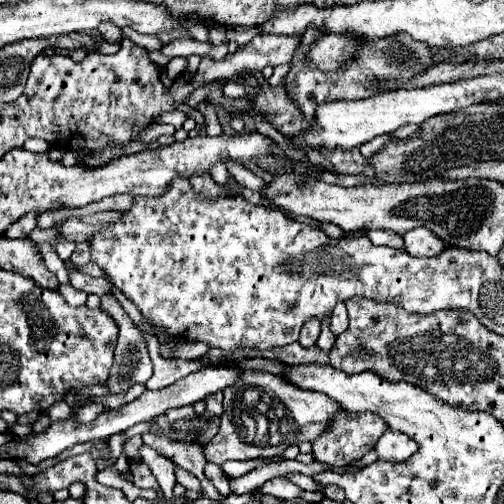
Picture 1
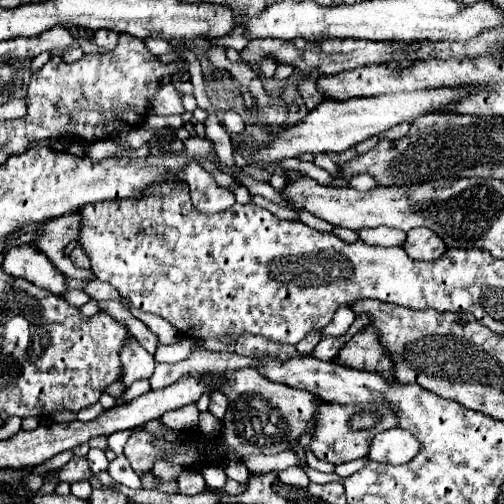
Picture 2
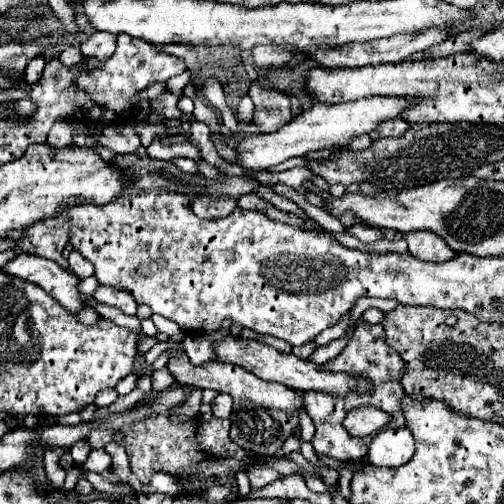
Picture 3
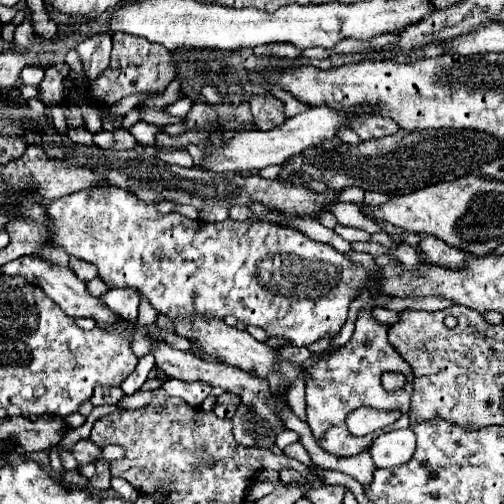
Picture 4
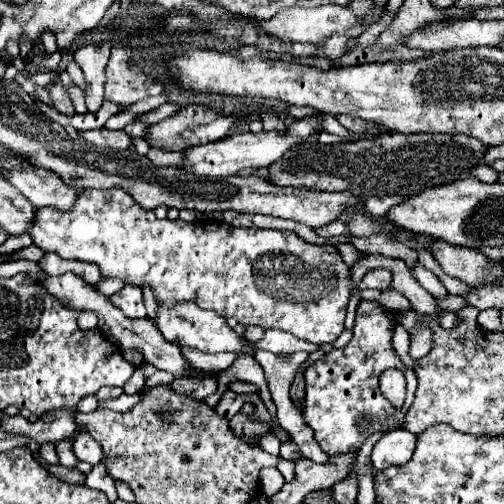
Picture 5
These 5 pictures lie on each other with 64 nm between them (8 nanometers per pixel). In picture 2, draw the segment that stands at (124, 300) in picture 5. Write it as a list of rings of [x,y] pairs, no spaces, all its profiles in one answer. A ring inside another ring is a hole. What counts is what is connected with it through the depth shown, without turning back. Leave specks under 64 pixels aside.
[[[94,280],[88,284],[86,294],[90,294],[94,300],[122,300],[120,292],[116,292],[116,288],[112,288],[110,284],[104,284],[100,280]]]

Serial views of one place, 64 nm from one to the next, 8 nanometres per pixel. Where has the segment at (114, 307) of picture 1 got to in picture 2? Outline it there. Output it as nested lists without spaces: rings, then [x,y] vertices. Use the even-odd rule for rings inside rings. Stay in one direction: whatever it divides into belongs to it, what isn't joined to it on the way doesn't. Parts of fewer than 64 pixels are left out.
[[[130,338],[130,346],[126,346],[122,352],[120,352],[120,358],[122,358],[122,366],[124,366],[124,374],[122,374],[122,382],[126,386],[130,386],[134,380],[140,380],[140,378],[150,378],[152,372],[154,372],[154,358],[152,354],[148,354],[138,342],[136,338]]]

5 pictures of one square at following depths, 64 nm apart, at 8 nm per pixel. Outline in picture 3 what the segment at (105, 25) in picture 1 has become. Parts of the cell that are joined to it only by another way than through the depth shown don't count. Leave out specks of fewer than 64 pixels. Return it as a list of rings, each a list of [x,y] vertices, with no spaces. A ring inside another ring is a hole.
[[[94,32],[86,42],[80,44],[80,52],[86,60],[94,58],[98,64],[104,64],[108,56],[112,56],[116,48],[116,36],[108,32]]]

